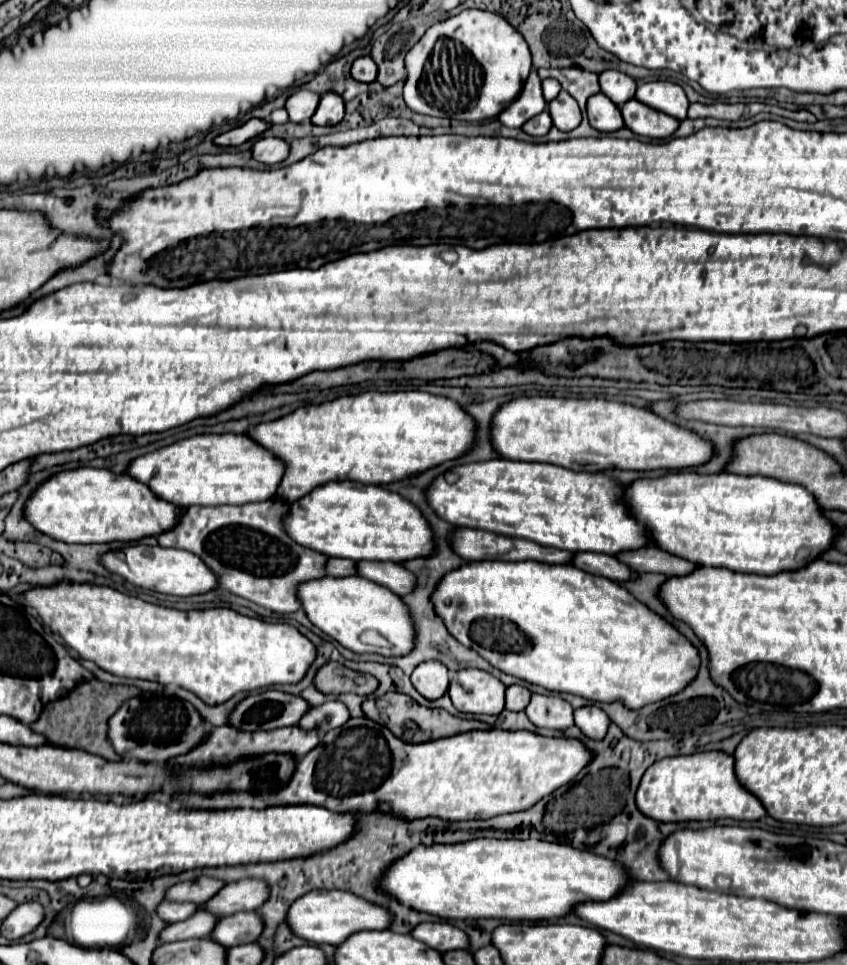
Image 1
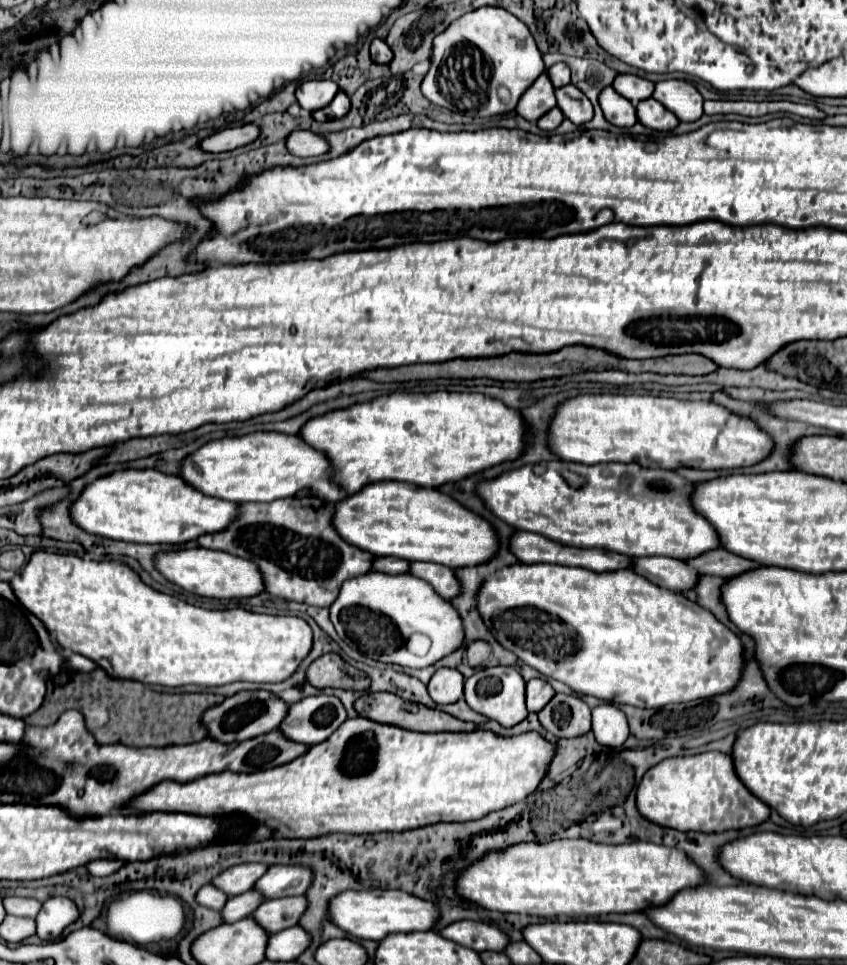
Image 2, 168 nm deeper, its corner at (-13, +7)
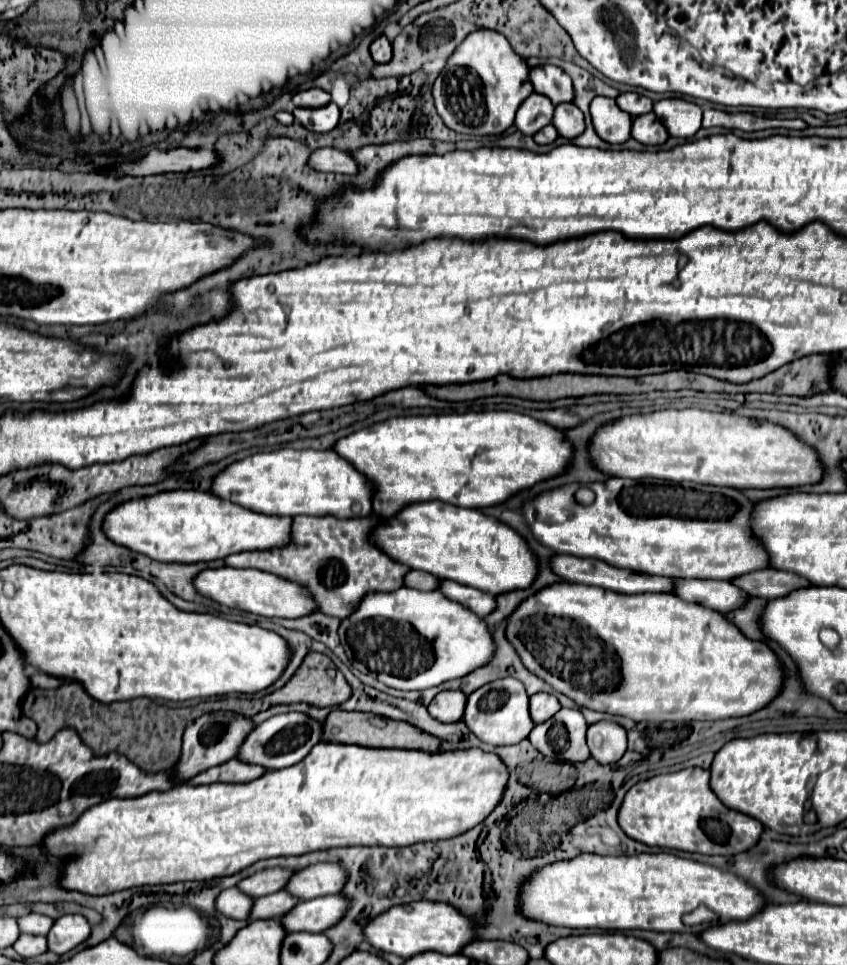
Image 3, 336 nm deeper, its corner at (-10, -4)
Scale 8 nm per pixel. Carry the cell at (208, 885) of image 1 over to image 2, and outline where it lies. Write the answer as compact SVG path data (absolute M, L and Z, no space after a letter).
M237 864L215 876L211 884L221 892L225 892L227 896L237 896L241 892L251 890L259 880L259 876L265 874L265 870L267 870L265 864Z

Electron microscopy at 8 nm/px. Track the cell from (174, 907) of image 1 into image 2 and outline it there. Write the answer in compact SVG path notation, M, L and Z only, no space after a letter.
M205 884L205 886L197 892L195 900L197 900L197 904L203 904L205 908L221 910L221 908L223 908L223 904L225 904L225 900L227 900L227 894L223 894L221 890L213 888L211 884Z

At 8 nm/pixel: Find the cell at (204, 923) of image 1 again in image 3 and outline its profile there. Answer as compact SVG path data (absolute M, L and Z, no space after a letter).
M286 891L264 895L264 897L258 897L254 901L250 919L270 919L270 917L280 919L282 915L286 915L298 903L300 903L300 899L296 899L294 895L288 895Z

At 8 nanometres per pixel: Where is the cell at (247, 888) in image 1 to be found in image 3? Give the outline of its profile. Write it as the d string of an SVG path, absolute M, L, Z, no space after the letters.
M316 863L298 871L286 885L286 891L298 899L314 899L322 895L340 893L348 883L348 871L336 863Z

